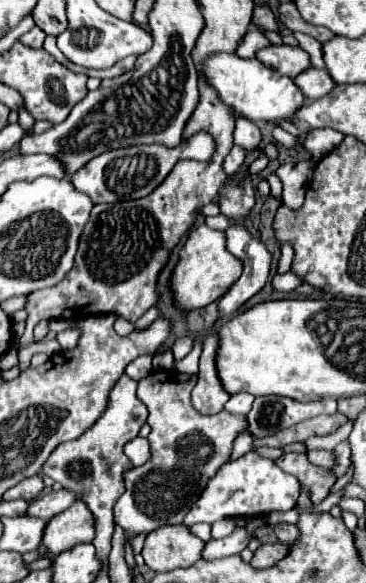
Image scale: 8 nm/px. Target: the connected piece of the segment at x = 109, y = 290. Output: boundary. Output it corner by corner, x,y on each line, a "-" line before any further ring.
199,79
201,101
195,115
185,125
183,137
195,131
209,131
217,143
215,159
211,163
179,161
171,175
151,195
143,199
127,199
117,203
101,203
91,211
91,219
85,225
73,269
65,279
53,287
27,295
25,331
19,337
21,345
33,341
33,327
41,319
83,319
95,313
117,313
123,319
135,323
149,307
159,301
157,279
161,269
169,261
171,247
193,227
201,207
213,203
213,199
227,183
223,161
233,147
235,117
229,107
219,103
215,91
207,87
205,79

